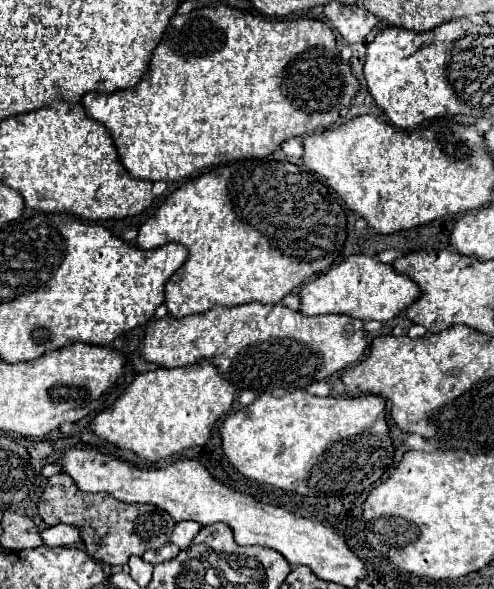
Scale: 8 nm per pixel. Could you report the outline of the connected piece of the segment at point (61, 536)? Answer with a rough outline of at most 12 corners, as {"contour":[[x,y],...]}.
{"contour":[[72,525],[40,531],[44,547],[68,547],[80,541]]}

